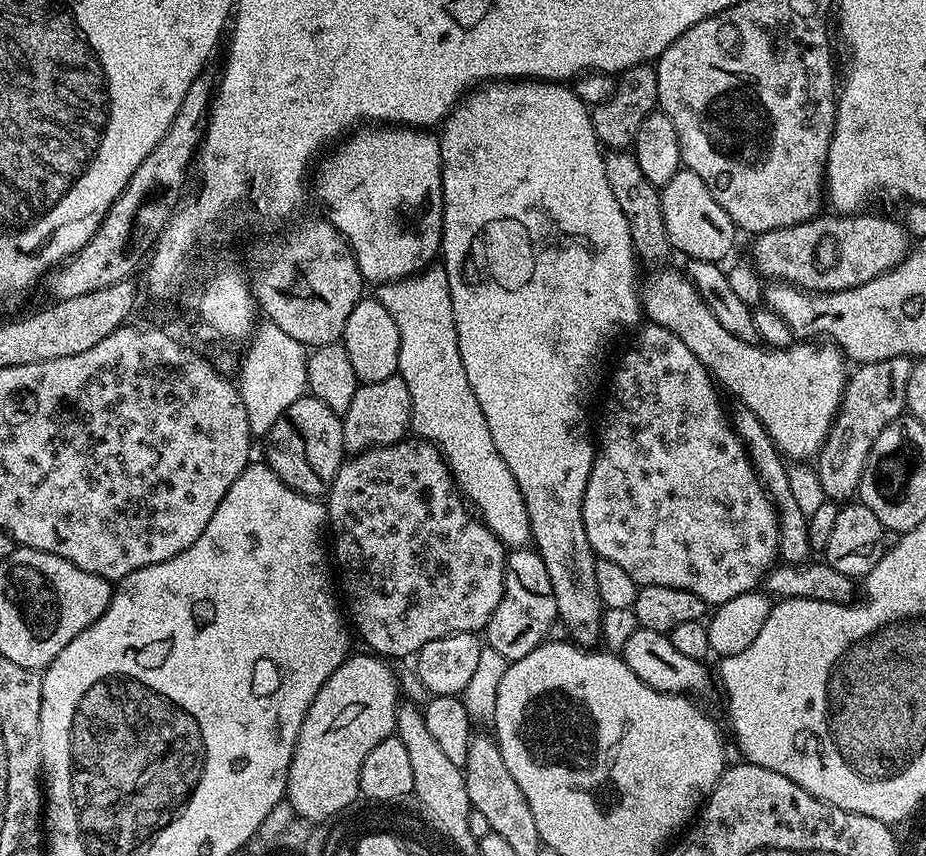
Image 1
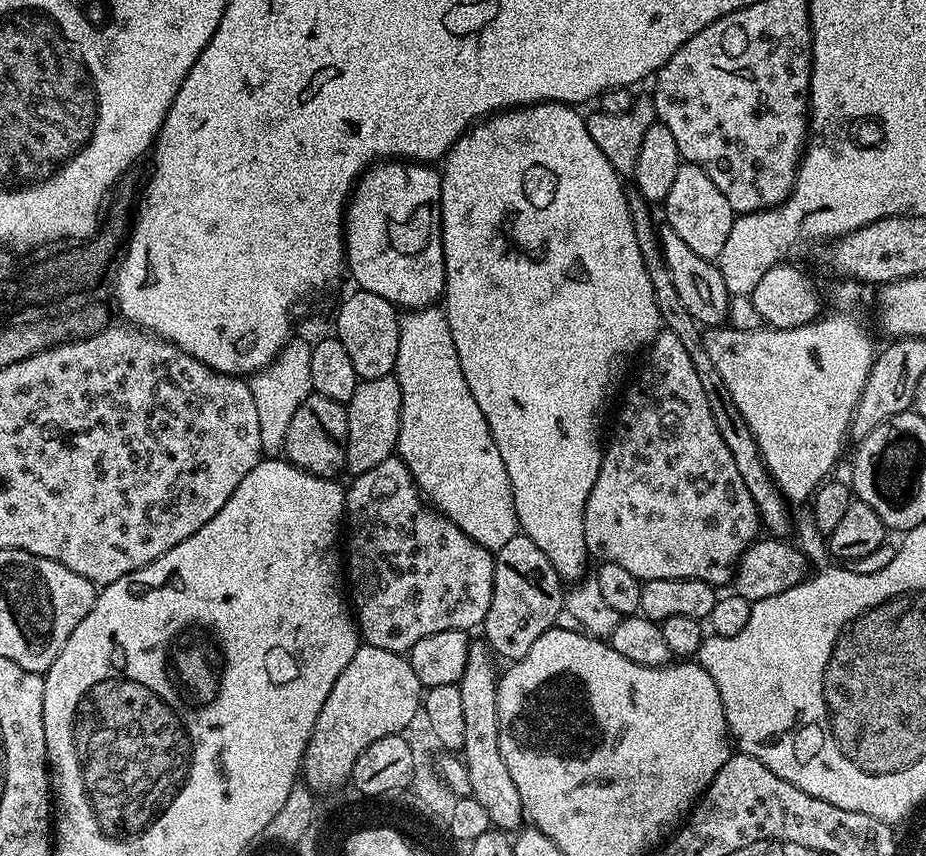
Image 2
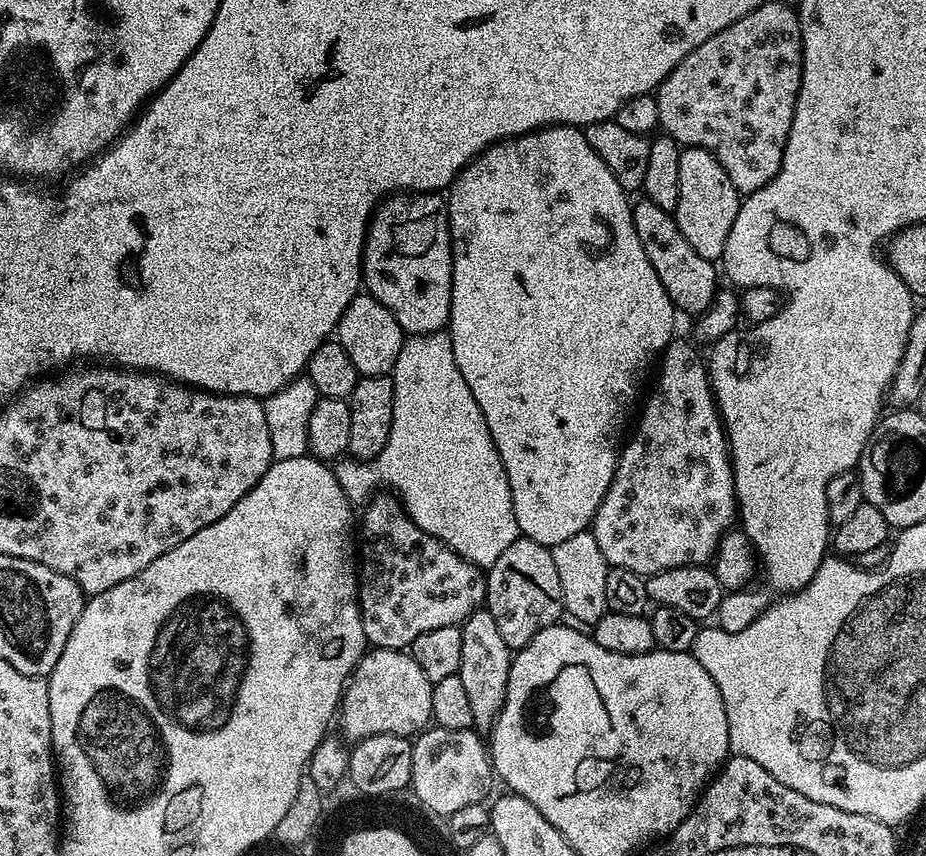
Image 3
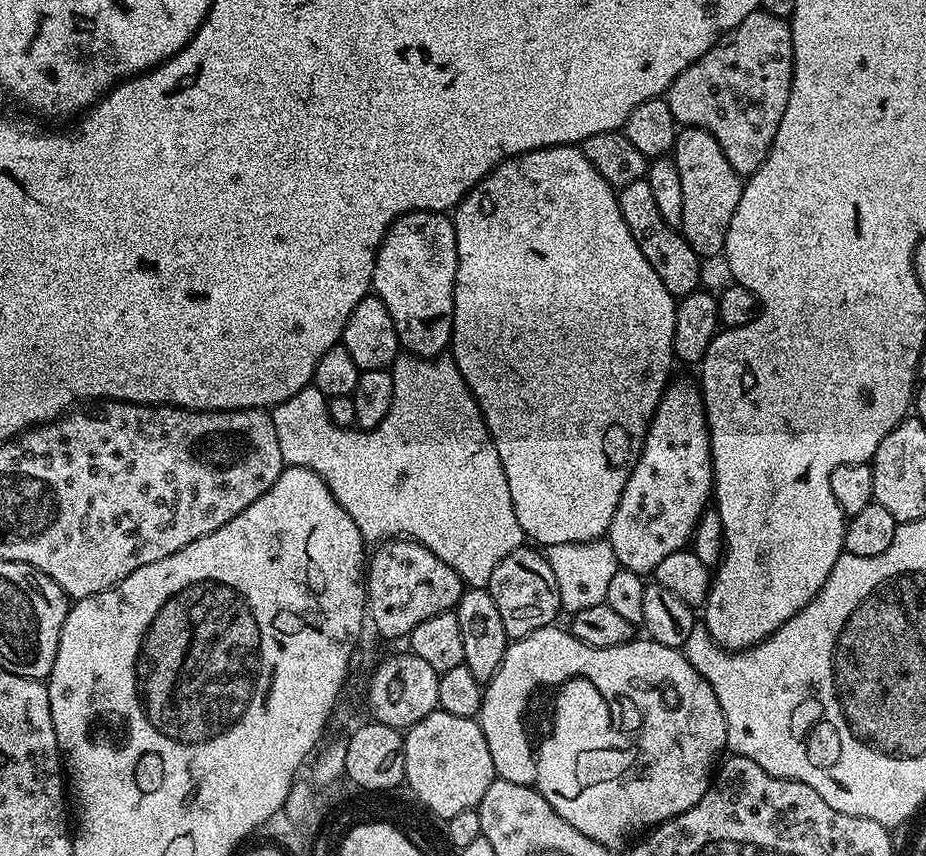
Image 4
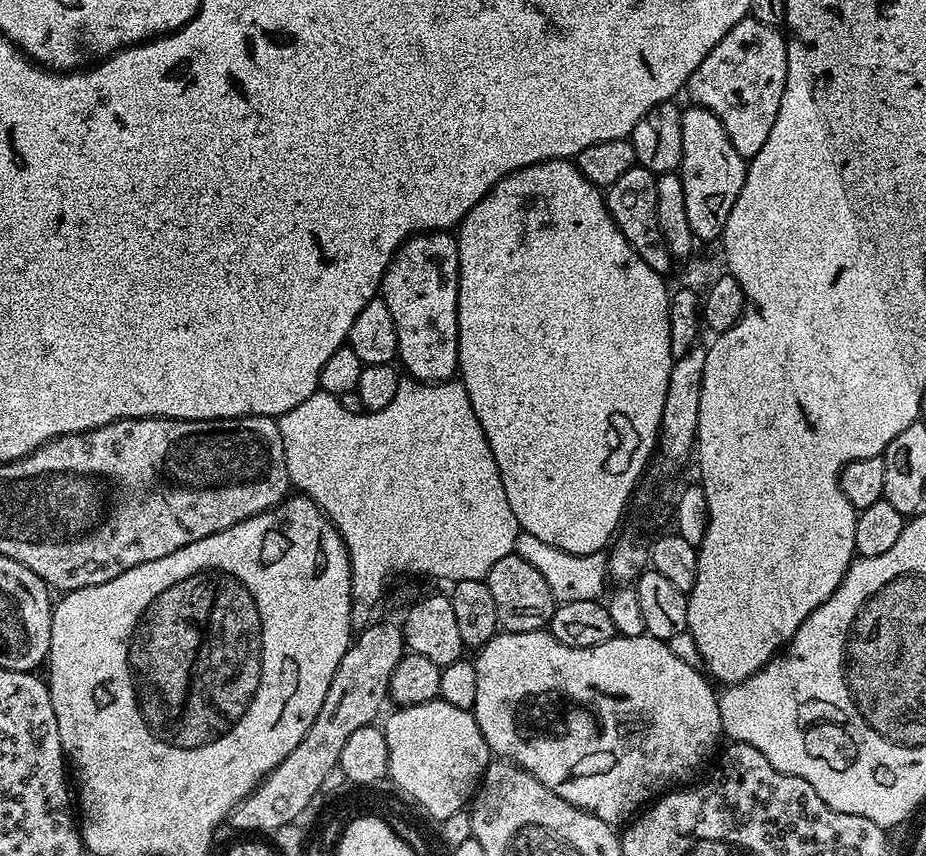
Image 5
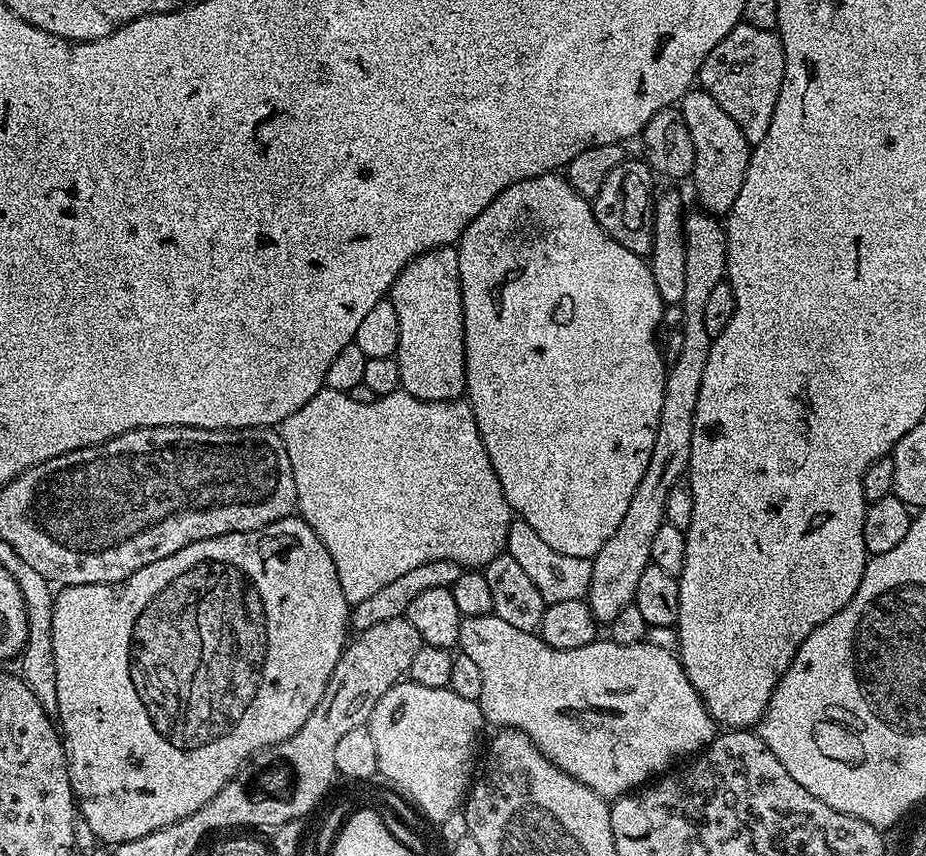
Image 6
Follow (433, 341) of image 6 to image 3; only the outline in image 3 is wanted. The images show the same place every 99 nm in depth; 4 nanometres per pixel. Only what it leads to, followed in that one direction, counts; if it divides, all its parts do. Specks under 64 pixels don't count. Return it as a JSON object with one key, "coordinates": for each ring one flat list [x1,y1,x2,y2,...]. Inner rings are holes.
{"coordinates":[[393,194,376,205,364,239,362,284,367,295,382,302,382,306,398,318,398,326,402,326,408,336,425,336,447,325,452,301,452,231,448,228,448,202,443,195]]}

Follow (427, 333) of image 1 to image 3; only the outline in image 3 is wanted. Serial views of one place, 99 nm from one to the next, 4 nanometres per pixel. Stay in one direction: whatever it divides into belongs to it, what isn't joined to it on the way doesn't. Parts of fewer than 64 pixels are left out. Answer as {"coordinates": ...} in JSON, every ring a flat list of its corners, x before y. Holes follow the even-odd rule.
{"coordinates":[[444,330,425,336,408,336,390,375,394,386,394,418,386,446,371,458,344,458,335,465,334,471,346,498,354,506,360,506,381,490,391,490,409,518,426,534,448,544,450,550,482,570,491,568,506,546,517,540,520,527,514,518,510,482,498,446,494,446,486,418,482,418,482,410,478,410,470,386,466,386,458,362,454,362,452,337]]}

